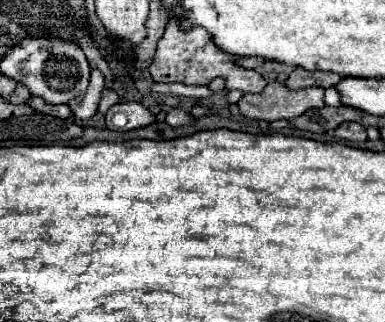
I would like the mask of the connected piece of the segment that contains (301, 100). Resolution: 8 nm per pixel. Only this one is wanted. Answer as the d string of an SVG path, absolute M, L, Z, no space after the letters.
M270 82L262 94L244 94L238 102L238 108L244 116L256 120L280 120L296 118L310 108L324 106L324 88L312 86L304 90L288 90L280 82Z

